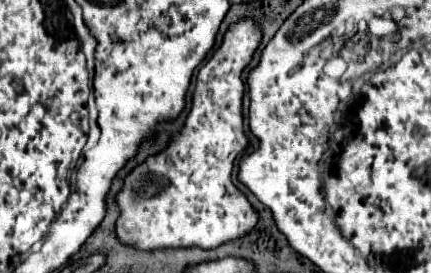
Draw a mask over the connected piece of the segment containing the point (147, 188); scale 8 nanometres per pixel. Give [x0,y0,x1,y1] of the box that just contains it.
[115,17,263,251]

